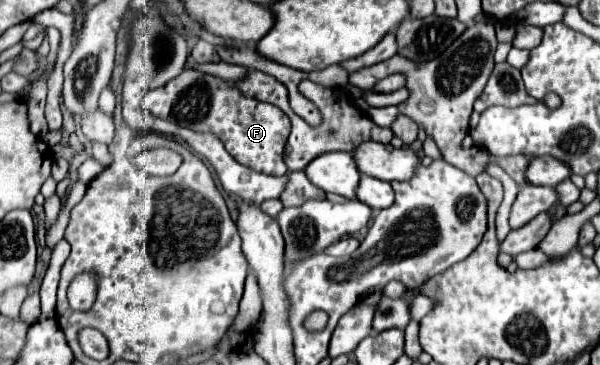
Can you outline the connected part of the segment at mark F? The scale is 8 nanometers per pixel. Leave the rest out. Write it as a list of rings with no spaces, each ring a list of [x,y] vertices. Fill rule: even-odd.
[[[184,70],[166,86],[150,90],[144,96],[142,106],[162,120],[170,120],[194,132],[210,132],[218,136],[234,160],[248,168],[270,176],[284,176],[288,172],[282,160],[284,144],[290,134],[288,116],[272,104],[242,94],[236,84],[200,70]]]

